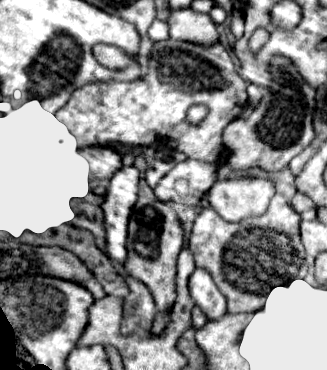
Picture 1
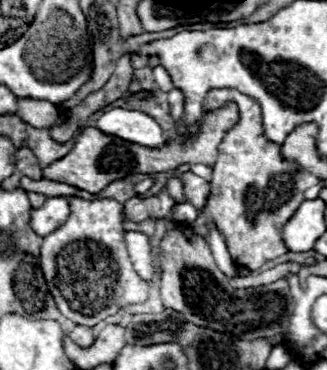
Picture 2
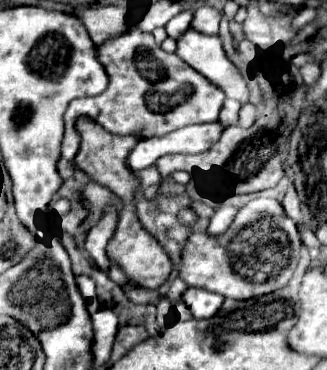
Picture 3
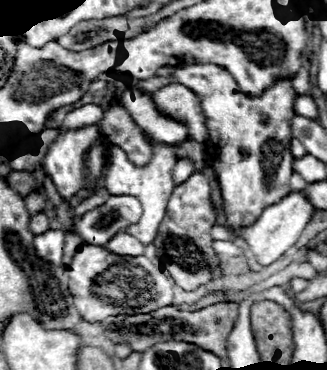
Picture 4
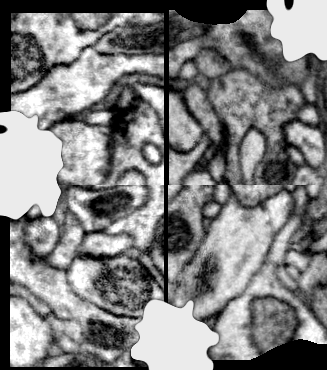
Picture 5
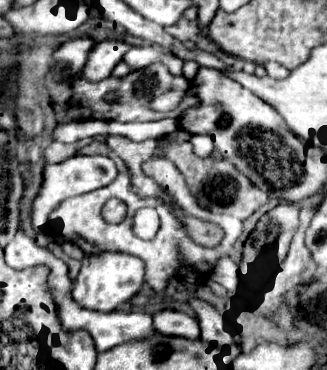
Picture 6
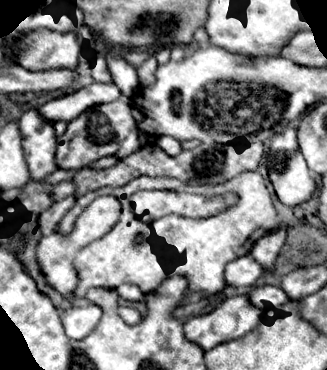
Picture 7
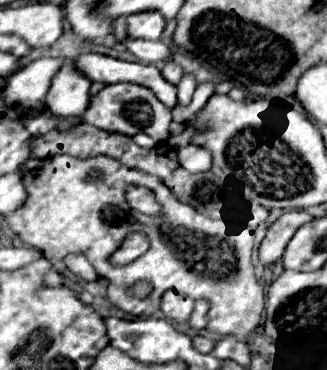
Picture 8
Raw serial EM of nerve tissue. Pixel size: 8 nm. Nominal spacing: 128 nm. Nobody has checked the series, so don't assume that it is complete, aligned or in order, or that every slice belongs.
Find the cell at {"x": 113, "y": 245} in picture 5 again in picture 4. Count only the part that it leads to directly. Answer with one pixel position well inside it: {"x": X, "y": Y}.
{"x": 122, "y": 244}

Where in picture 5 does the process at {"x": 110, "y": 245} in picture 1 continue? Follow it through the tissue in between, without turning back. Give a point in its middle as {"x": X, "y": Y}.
{"x": 104, "y": 118}

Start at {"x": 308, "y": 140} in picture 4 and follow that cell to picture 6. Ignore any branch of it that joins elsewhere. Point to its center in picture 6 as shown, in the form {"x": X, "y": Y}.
{"x": 104, "y": 57}

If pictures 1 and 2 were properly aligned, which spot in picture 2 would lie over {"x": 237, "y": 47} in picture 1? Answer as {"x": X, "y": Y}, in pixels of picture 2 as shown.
{"x": 294, "y": 266}

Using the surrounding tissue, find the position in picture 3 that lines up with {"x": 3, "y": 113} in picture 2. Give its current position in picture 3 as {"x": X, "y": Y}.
{"x": 103, "y": 350}

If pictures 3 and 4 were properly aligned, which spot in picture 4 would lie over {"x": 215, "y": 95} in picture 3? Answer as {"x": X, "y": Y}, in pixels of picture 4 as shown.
{"x": 261, "y": 223}

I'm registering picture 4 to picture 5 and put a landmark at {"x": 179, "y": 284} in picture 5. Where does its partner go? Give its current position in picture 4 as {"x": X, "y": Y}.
{"x": 186, "y": 289}

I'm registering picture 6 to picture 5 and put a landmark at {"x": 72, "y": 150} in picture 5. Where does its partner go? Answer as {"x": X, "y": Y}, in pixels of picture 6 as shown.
{"x": 109, "y": 281}

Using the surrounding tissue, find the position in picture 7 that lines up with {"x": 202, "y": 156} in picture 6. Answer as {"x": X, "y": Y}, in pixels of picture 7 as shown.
{"x": 181, "y": 147}

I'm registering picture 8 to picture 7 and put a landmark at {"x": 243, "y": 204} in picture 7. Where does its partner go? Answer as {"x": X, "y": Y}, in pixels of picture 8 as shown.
{"x": 219, "y": 245}

